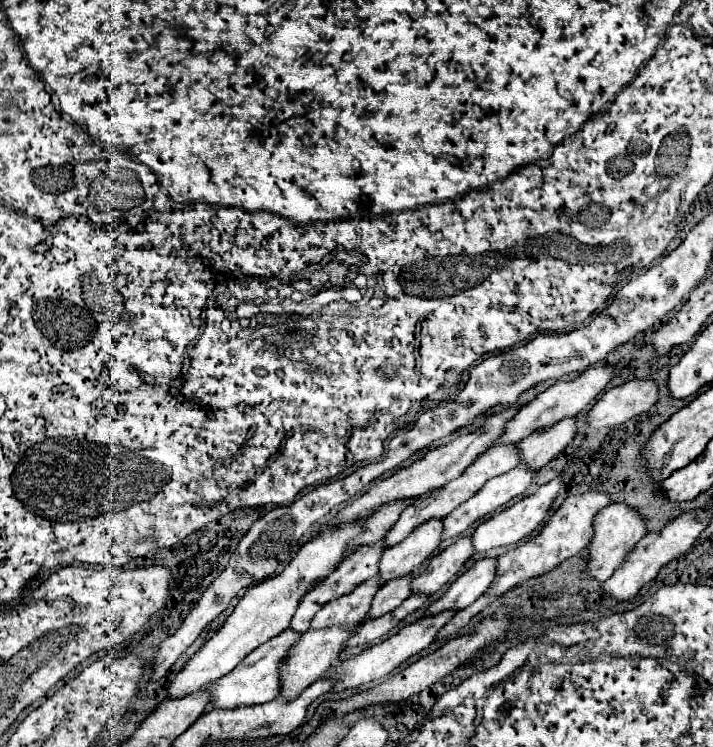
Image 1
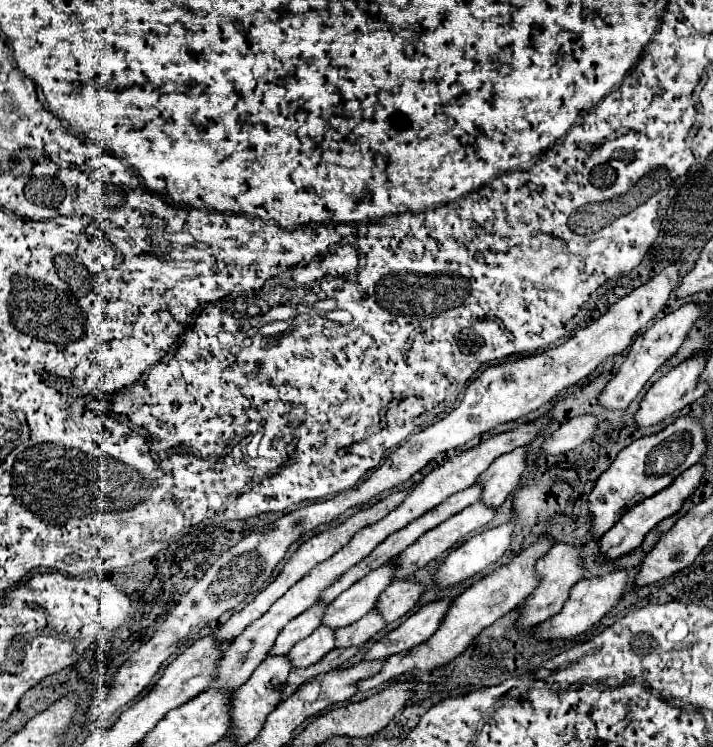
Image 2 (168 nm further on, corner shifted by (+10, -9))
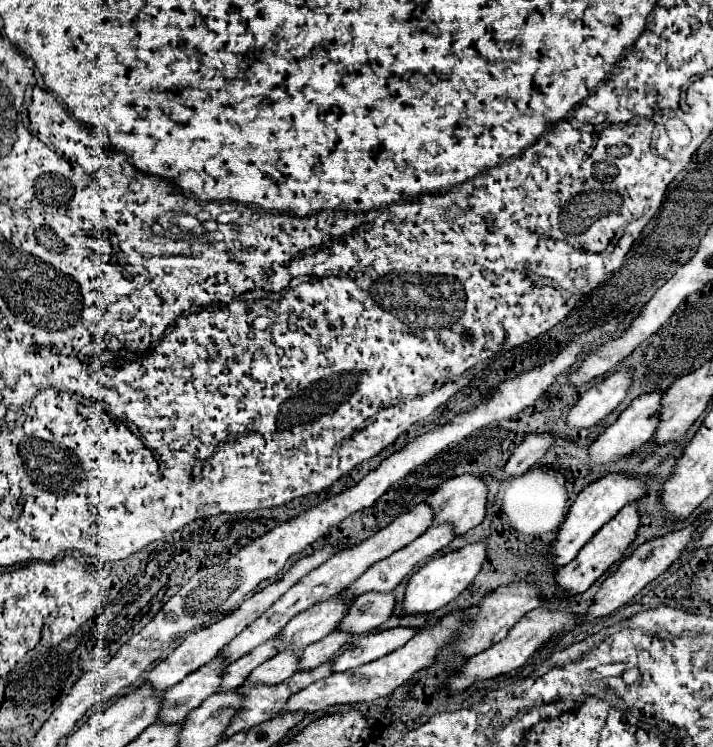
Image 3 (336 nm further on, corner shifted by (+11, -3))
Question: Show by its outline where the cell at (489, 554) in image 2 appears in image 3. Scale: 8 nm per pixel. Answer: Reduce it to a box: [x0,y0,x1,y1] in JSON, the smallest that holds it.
[402,543,486,615]

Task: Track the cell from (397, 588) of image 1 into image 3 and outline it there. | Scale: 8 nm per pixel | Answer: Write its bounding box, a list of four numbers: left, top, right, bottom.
[298,631,352,671]

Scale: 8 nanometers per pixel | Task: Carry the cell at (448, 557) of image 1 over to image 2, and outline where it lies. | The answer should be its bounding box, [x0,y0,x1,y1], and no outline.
[377,579,427,623]

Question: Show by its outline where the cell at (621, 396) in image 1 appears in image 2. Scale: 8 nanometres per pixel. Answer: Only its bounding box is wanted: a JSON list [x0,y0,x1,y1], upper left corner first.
[543,415,599,455]

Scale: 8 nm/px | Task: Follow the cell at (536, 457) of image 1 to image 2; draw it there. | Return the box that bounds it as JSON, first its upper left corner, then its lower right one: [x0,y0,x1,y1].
[477,447,527,507]

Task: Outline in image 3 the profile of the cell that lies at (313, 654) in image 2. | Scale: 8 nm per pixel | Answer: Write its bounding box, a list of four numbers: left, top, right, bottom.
[248,653,300,685]

